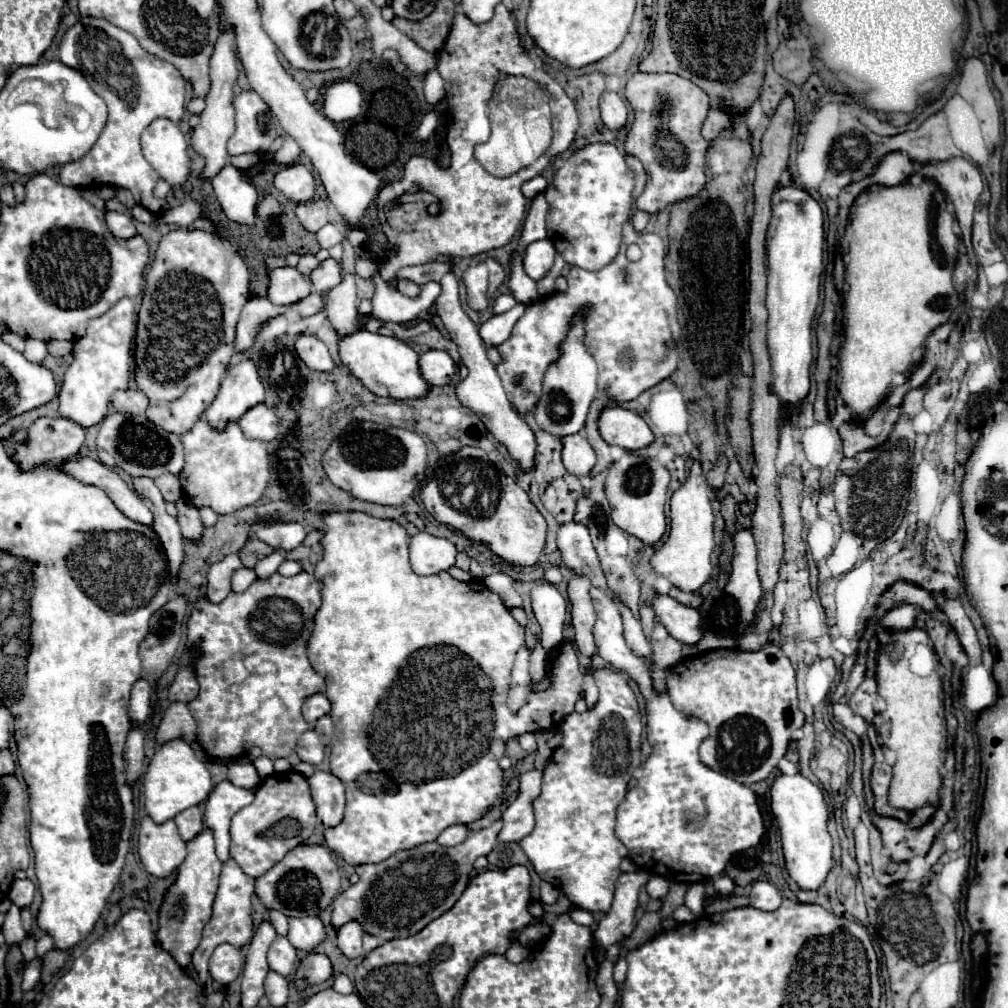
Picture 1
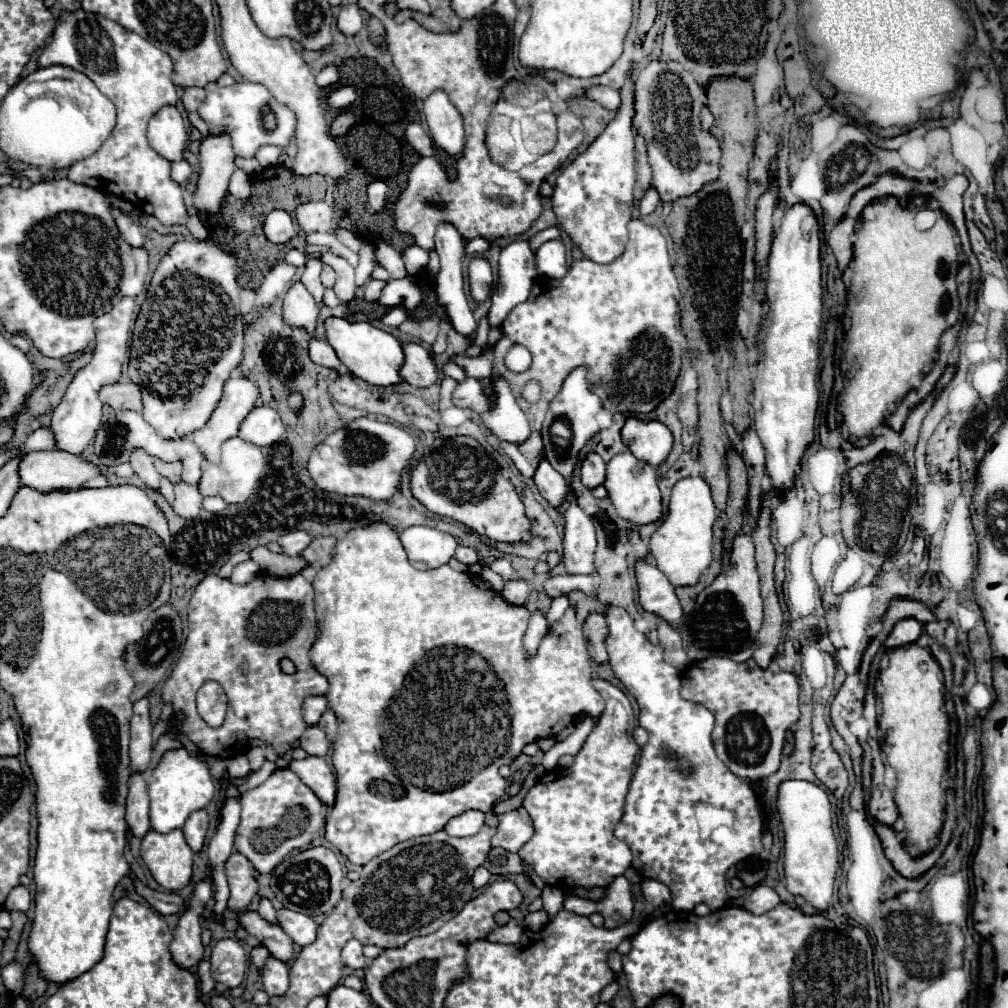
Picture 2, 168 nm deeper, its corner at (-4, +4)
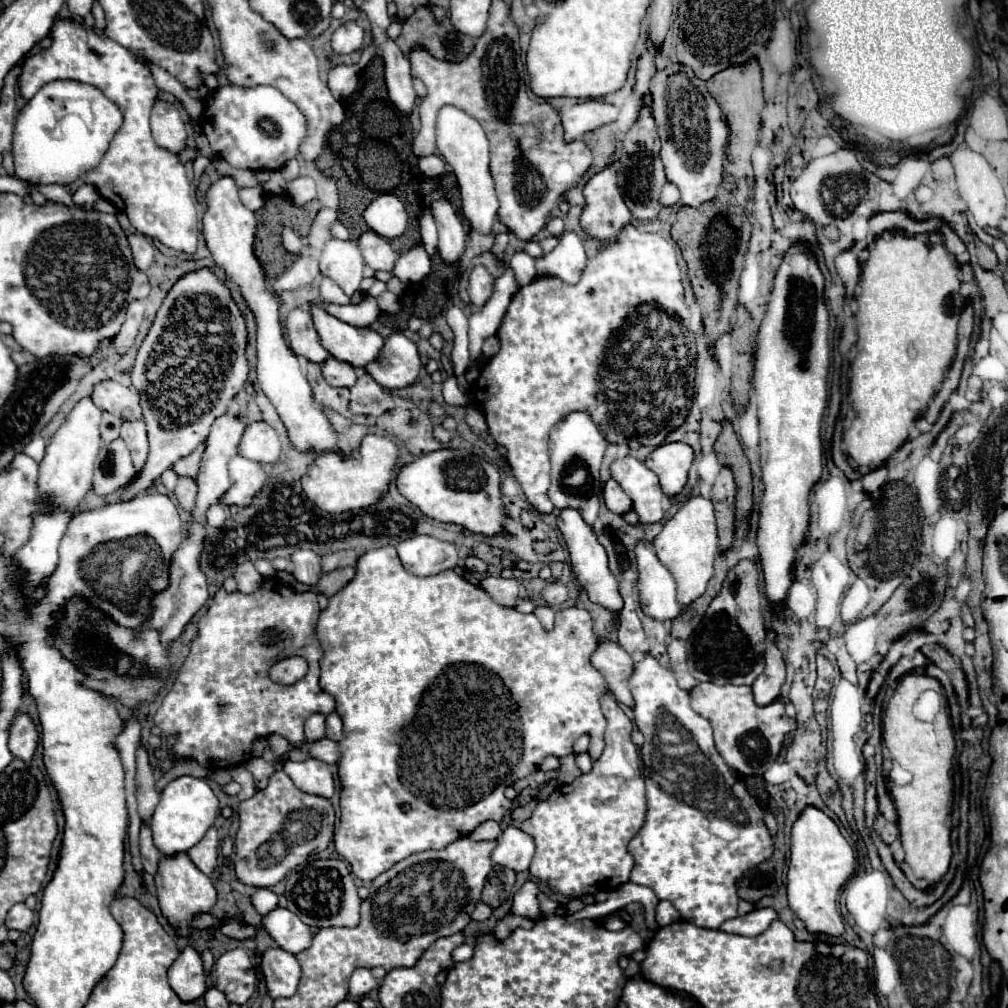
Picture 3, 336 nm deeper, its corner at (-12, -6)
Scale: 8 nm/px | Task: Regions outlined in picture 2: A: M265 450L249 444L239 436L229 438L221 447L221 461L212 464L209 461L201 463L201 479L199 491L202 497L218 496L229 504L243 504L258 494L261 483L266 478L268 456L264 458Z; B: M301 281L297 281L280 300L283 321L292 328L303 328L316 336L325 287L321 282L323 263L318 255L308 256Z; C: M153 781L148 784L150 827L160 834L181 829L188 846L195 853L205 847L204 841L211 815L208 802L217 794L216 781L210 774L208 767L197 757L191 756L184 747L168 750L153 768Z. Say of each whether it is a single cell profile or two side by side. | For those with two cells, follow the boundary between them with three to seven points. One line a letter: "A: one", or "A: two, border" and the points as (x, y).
A: one
B: two, border (301, 280), (305, 289), (320, 307)
C: two, border (207, 809), (196, 809), (185, 820), (181, 829)

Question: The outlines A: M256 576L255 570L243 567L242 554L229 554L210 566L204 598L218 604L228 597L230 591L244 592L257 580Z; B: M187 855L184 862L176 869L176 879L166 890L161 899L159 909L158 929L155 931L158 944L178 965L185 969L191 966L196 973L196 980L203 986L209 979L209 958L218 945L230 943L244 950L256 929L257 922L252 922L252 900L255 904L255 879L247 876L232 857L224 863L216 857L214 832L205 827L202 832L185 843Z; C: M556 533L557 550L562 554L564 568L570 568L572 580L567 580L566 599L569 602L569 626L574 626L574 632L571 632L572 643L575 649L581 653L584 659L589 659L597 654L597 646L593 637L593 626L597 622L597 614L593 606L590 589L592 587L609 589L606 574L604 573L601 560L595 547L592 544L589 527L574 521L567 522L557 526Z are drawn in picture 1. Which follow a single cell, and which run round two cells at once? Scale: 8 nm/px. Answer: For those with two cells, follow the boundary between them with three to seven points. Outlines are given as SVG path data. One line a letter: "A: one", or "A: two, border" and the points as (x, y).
A: two, border (242, 567), (231, 576), (231, 590)
B: two, border (223, 863), (220, 869), (211, 915), (203, 928), (199, 944), (191, 953), (190, 965)
C: two, border (572, 573), (585, 574), (593, 586)

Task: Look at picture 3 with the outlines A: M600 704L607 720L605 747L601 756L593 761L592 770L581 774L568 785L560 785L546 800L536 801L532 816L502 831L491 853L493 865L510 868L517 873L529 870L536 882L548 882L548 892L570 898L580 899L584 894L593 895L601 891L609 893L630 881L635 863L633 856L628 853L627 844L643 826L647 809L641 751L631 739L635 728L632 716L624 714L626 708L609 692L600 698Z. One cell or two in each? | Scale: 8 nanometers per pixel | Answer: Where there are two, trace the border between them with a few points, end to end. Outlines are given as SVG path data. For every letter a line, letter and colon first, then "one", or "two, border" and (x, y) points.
A: two, border (519, 823), (533, 837), (534, 853), (529, 863), (529, 869)

